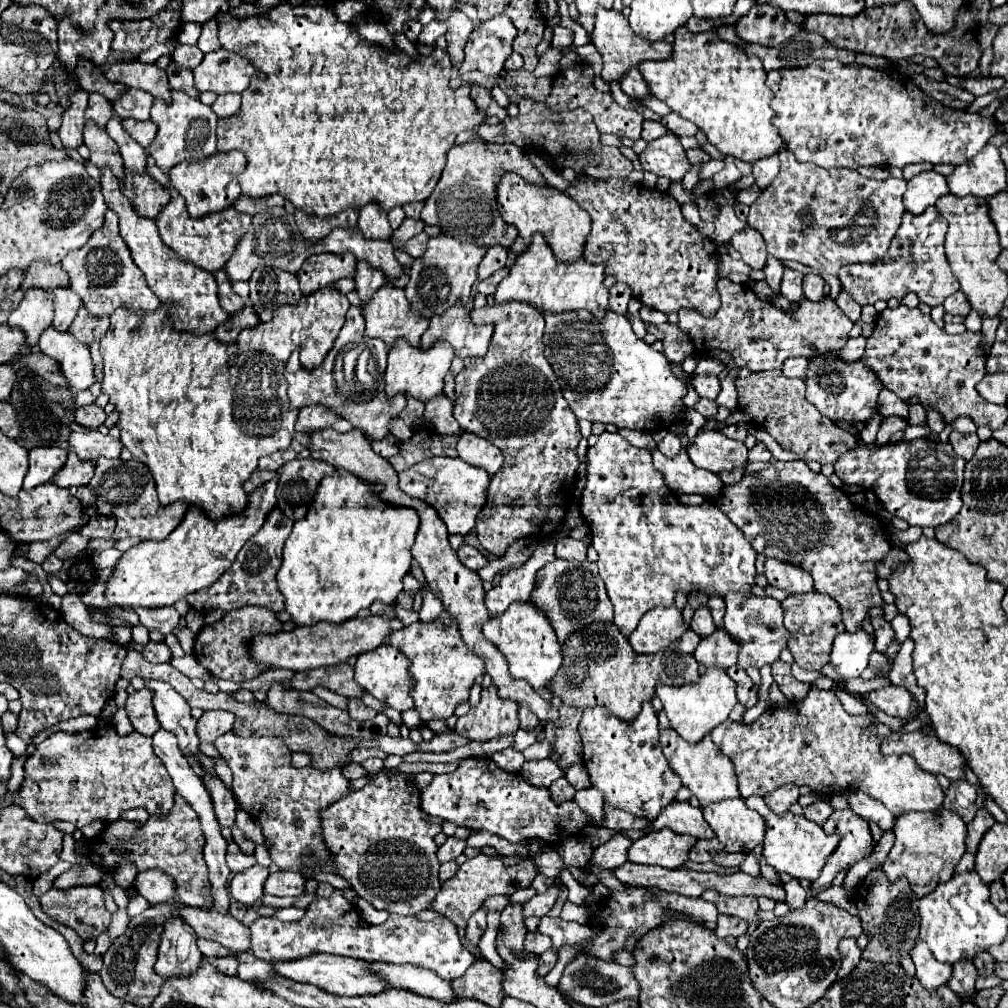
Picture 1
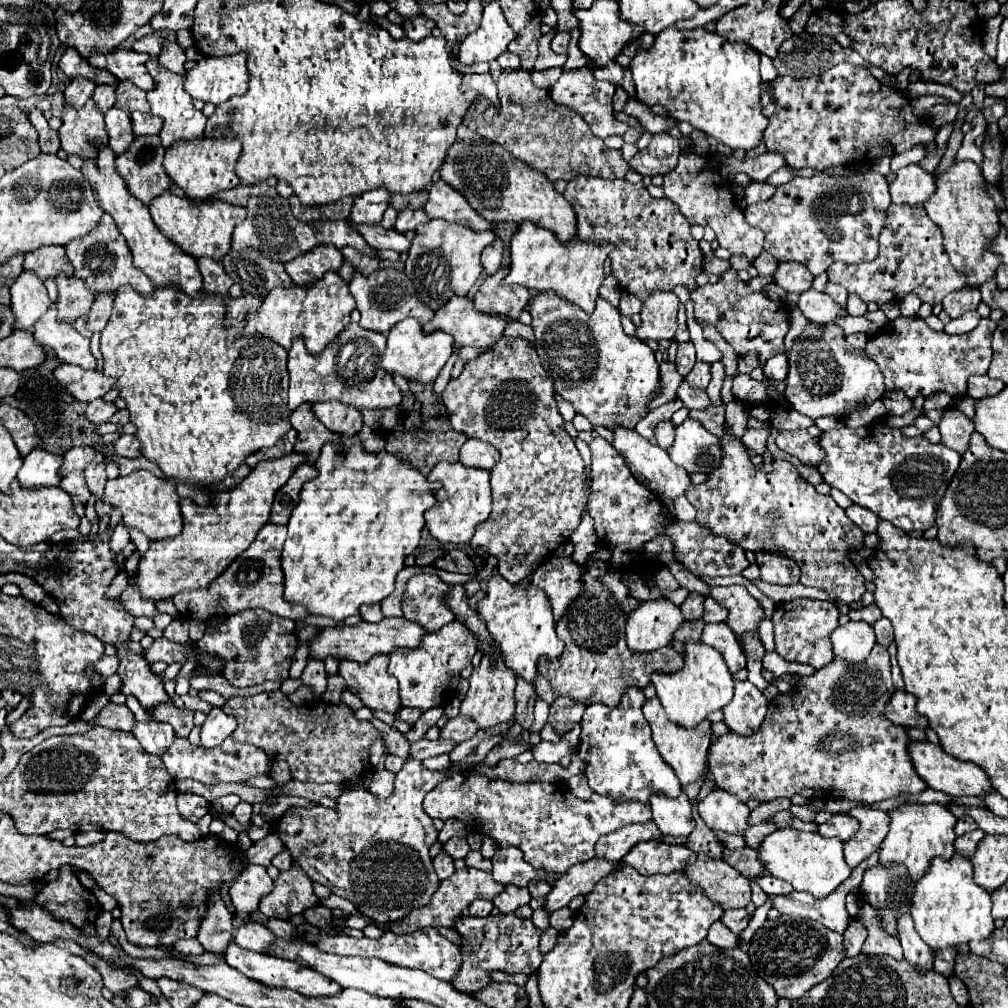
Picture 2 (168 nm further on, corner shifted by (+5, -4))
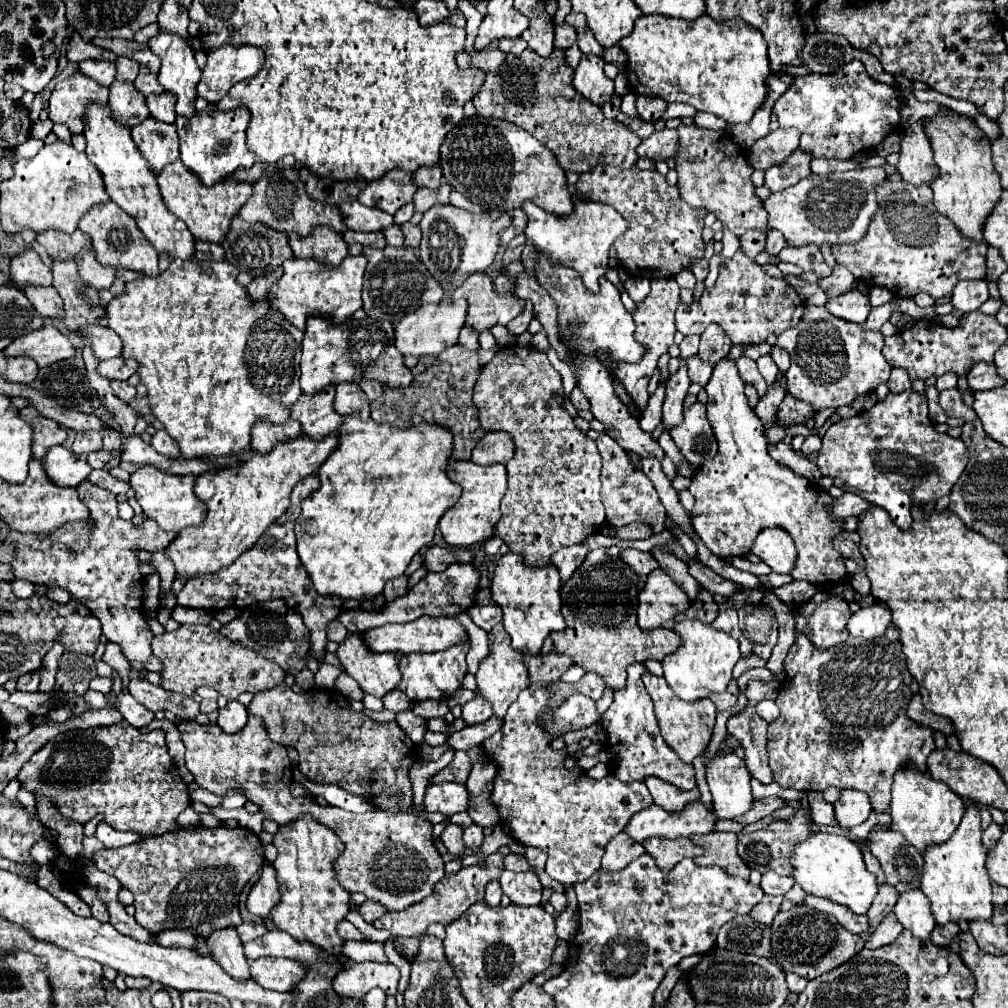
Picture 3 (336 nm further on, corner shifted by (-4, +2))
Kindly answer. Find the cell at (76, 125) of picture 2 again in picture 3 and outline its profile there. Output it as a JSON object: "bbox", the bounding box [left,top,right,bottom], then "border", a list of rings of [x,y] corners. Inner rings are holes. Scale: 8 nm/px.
{"bbox":[49,71,109,133],"border":[[[81,71],[59,81],[49,97],[49,119],[65,123],[71,133],[83,131],[83,113],[89,103],[107,103],[109,89],[85,77]]]}

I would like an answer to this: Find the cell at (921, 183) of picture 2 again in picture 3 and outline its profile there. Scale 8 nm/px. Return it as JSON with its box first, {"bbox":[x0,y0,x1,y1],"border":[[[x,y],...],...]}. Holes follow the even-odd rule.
{"bbox":[897,121,937,185],"border":[[[921,121],[911,125],[901,143],[899,143],[899,163],[897,171],[901,173],[903,181],[911,185],[931,183],[933,175],[937,175],[937,167],[933,163],[933,151],[927,135],[921,129]]]}

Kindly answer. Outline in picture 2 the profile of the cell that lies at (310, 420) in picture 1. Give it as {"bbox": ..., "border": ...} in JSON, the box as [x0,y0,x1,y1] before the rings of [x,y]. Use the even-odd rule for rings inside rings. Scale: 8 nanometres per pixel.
{"bbox":[312,401,362,437],"border":[[[324,401],[312,405],[314,417],[326,425],[328,431],[334,431],[338,435],[352,437],[362,427],[362,413],[354,407],[348,407],[340,401]]]}

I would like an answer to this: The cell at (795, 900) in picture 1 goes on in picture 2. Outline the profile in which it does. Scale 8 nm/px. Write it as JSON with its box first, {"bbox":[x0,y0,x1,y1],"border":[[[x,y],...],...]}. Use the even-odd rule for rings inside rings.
{"bbox":[758,875,792,897],"border":[[[772,875],[762,877],[762,879],[758,881],[758,885],[760,885],[762,891],[764,891],[766,895],[770,895],[770,897],[772,897],[772,895],[786,895],[786,893],[792,891],[790,883],[782,881],[782,879],[776,879],[776,877],[772,877]]]}

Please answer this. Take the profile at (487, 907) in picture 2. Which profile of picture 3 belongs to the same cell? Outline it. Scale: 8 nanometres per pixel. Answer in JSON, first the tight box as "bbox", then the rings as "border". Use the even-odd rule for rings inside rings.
{"bbox":[485,879,503,907],"border":[[[499,879],[489,881],[489,883],[487,883],[485,901],[487,901],[491,907],[497,907],[497,905],[501,903],[501,895],[503,895],[503,891],[501,891],[501,883],[499,883]]]}

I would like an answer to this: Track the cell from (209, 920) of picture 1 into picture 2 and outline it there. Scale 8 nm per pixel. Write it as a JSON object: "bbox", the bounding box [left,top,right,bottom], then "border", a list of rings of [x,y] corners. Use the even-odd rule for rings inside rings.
{"bbox":[224,941,342,997],"border":[[[230,941],[230,945],[226,947],[224,957],[226,957],[226,963],[230,963],[234,969],[238,969],[246,977],[256,979],[264,985],[286,987],[286,989],[292,989],[292,991],[298,991],[298,993],[310,995],[310,997],[330,997],[330,995],[342,993],[342,987],[336,981],[330,981],[328,977],[322,977],[322,973],[314,973],[314,969],[306,969],[304,965],[298,965],[298,961],[286,961],[286,959],[272,957],[272,955],[254,953],[250,949],[242,949],[236,941]]]}

